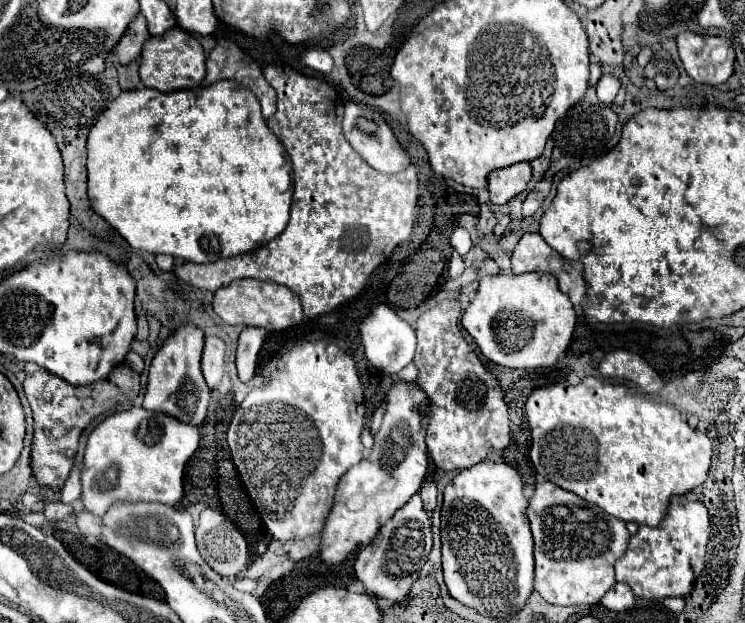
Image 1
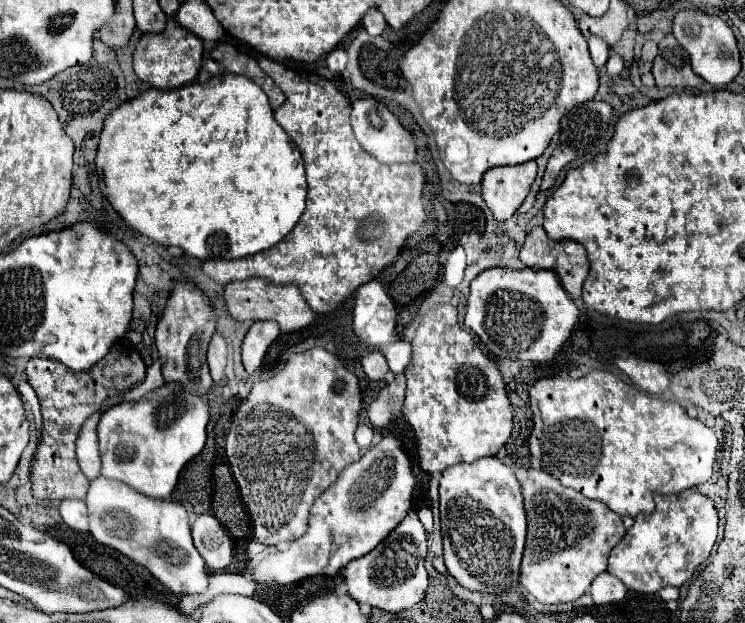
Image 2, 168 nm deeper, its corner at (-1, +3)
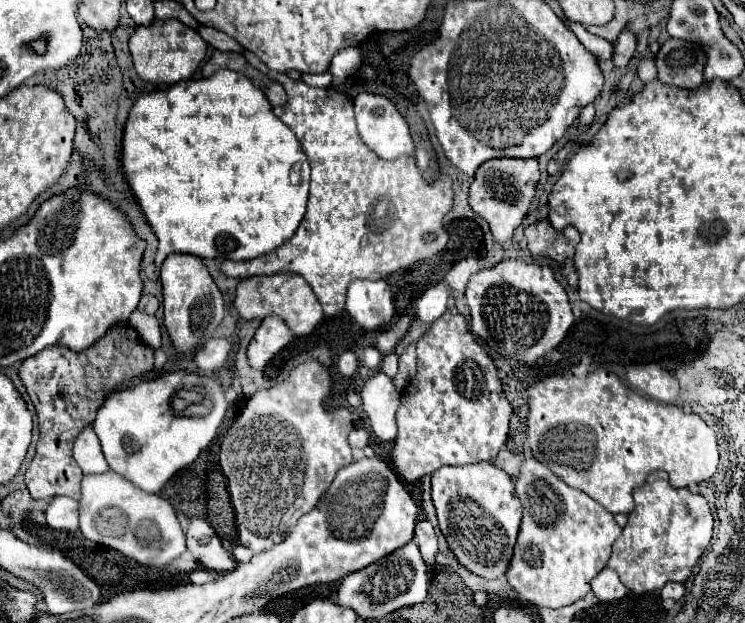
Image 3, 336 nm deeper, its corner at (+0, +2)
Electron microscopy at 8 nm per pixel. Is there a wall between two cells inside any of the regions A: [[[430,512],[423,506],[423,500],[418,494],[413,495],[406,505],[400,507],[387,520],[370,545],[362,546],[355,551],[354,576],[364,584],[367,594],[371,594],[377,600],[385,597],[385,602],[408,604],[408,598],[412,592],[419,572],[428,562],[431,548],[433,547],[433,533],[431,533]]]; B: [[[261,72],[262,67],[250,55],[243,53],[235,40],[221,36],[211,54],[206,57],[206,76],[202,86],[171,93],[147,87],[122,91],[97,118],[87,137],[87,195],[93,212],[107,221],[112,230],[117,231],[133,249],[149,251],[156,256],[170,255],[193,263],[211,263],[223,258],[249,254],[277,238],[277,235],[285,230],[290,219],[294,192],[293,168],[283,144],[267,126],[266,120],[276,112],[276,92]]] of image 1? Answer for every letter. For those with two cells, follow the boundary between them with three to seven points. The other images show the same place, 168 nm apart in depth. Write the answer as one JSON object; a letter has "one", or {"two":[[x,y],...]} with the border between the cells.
{"A":"one","B":{"two":[[202,86],[219,79],[232,79],[242,84],[256,97],[265,120]]}}

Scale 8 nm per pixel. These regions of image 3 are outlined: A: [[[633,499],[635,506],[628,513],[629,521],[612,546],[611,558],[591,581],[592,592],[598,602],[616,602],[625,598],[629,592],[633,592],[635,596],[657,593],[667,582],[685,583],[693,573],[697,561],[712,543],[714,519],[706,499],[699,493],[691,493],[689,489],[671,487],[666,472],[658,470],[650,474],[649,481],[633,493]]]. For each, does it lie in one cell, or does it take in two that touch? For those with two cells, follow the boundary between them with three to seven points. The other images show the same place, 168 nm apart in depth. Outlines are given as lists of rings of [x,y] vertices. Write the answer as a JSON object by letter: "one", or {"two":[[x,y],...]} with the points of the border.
{"A":{"two":[[605,566],[617,573],[618,579],[629,591]]}}

